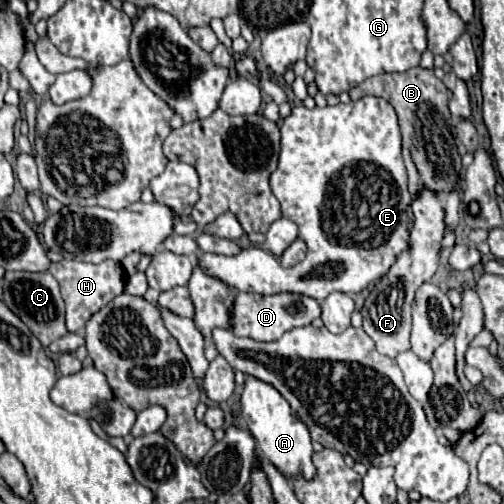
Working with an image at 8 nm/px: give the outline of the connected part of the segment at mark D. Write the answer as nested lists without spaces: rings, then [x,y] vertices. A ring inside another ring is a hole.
[[[238,292],[230,308],[230,328],[236,336],[246,336],[258,342],[274,342],[292,328],[312,324],[312,320],[316,320],[318,316],[320,316],[320,304],[310,296],[302,296],[294,292],[280,292],[270,296]]]

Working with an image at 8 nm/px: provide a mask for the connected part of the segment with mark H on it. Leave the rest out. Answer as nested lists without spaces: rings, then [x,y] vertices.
[[[62,260],[62,262],[52,264],[48,270],[60,284],[62,298],[66,302],[66,328],[68,328],[68,332],[74,332],[74,334],[82,334],[90,316],[96,314],[102,306],[106,306],[112,298],[116,298],[118,294],[124,292],[126,272],[120,264],[116,264],[112,260],[104,260],[100,264]]]

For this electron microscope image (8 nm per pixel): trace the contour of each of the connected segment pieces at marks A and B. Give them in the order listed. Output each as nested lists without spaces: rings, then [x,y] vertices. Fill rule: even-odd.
[[[248,376],[240,404],[242,404],[240,418],[252,432],[260,454],[266,460],[270,460],[270,464],[274,464],[288,478],[302,476],[304,480],[314,480],[316,468],[312,462],[314,450],[312,450],[312,442],[310,442],[310,432],[308,432],[306,424],[300,422],[292,414],[288,402],[280,396],[280,392],[274,390],[270,384]]]
[[[416,66],[406,72],[378,74],[366,78],[362,84],[350,90],[352,100],[360,100],[366,94],[386,98],[394,106],[400,120],[402,144],[410,148],[424,186],[428,186],[434,192],[452,190],[456,186],[456,178],[460,174],[462,164],[454,144],[454,132],[452,132],[454,118],[448,110],[448,88],[442,84],[442,80],[434,76],[434,70]]]

